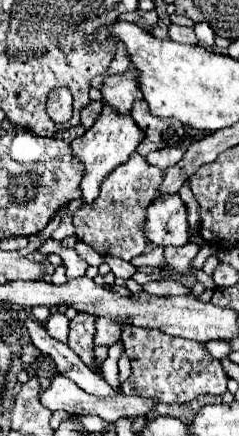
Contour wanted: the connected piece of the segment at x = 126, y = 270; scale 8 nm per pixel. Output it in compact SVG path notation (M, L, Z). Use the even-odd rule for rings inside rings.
M107 255L105 261L109 263L111 271L115 273L115 277L121 277L121 279L131 279L139 269L135 265L131 265L129 261L123 261L123 259L117 259L117 257L111 257Z

